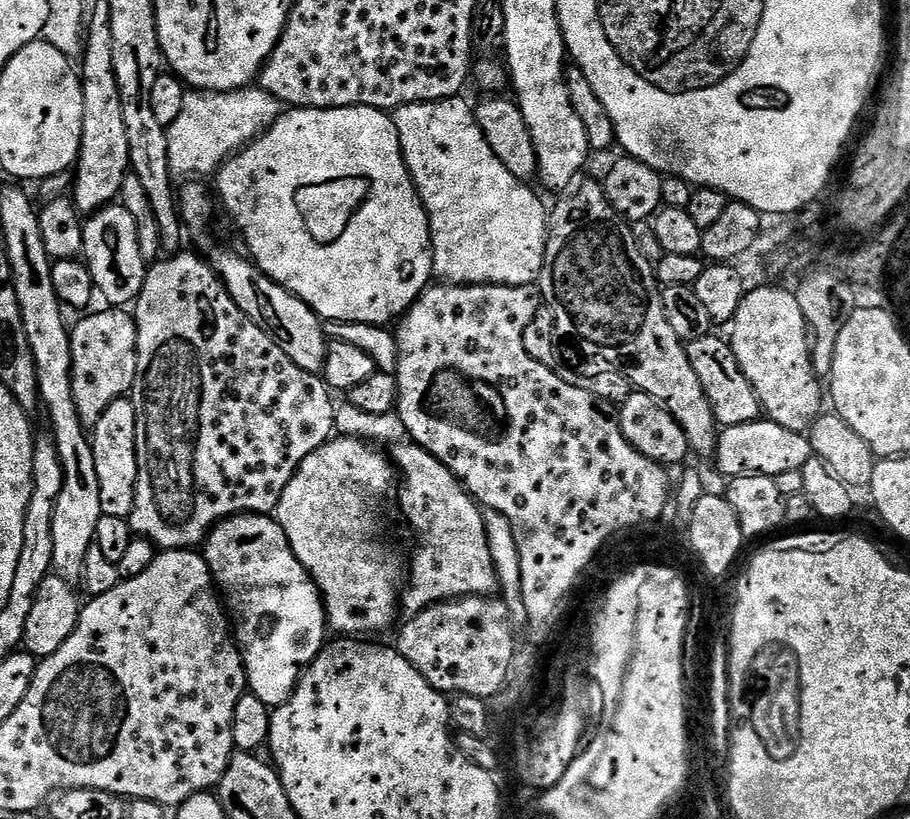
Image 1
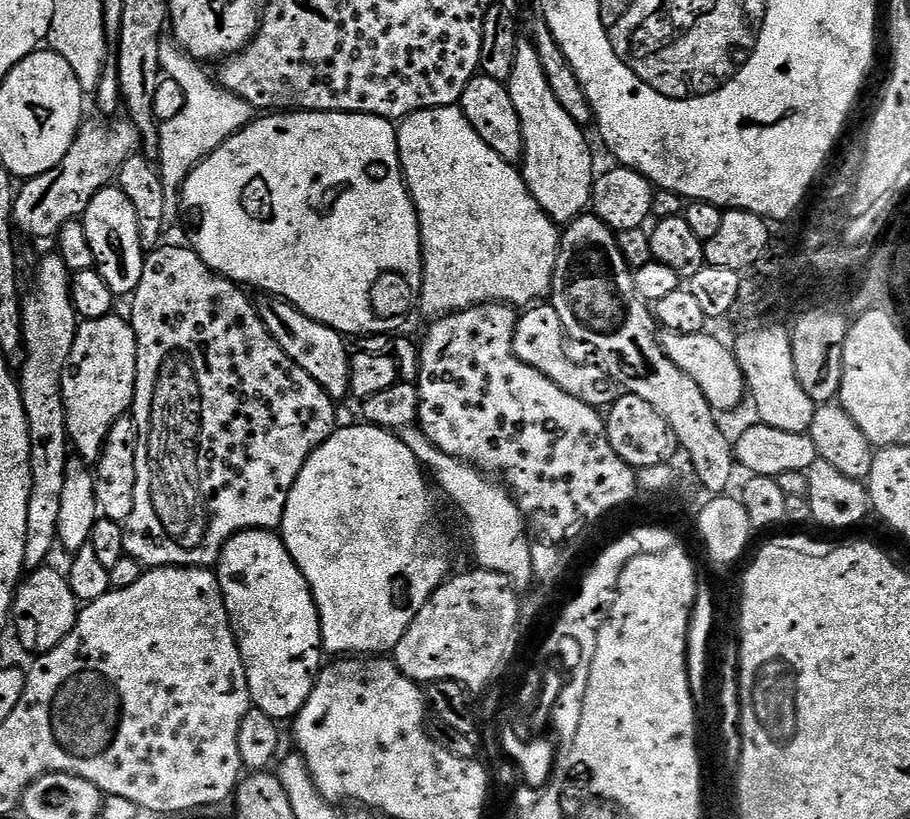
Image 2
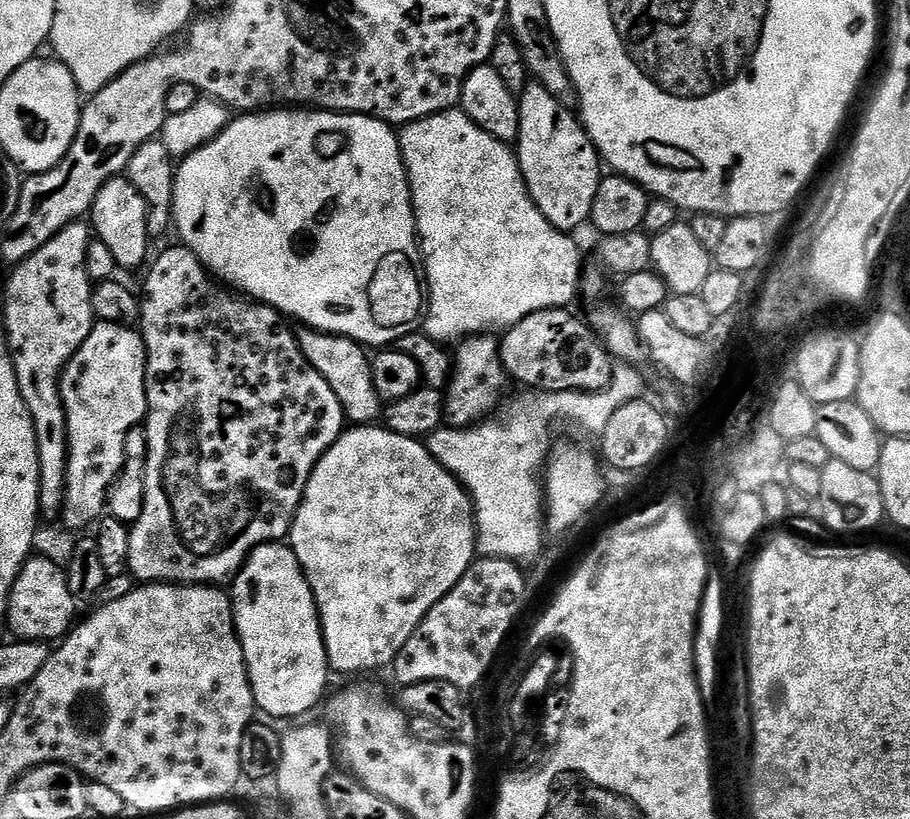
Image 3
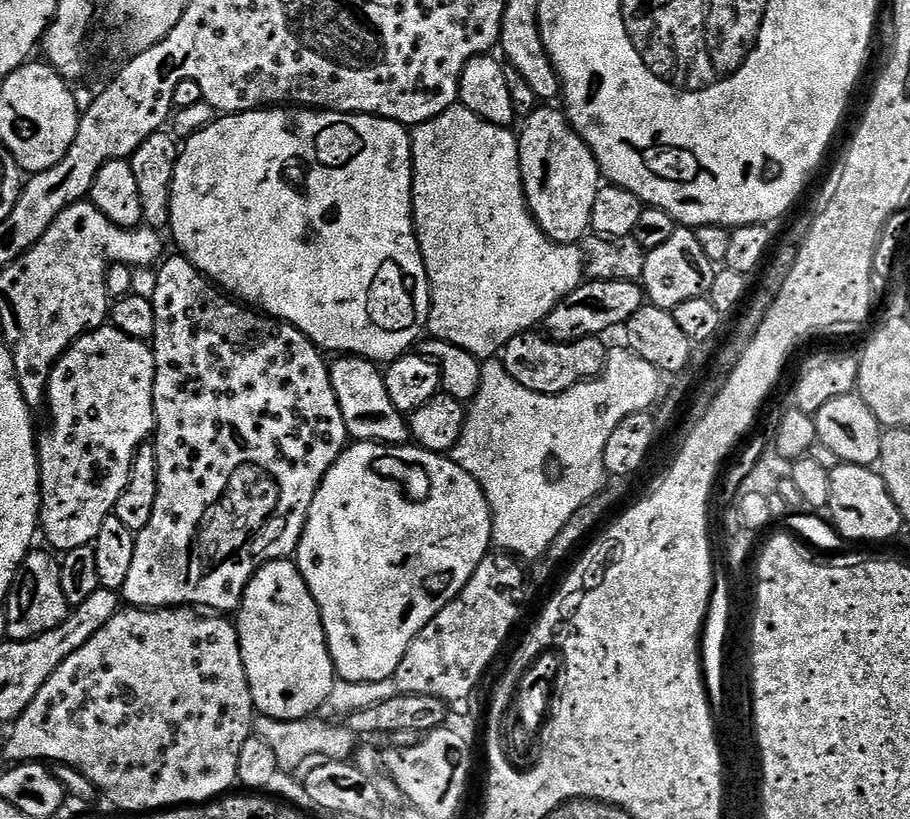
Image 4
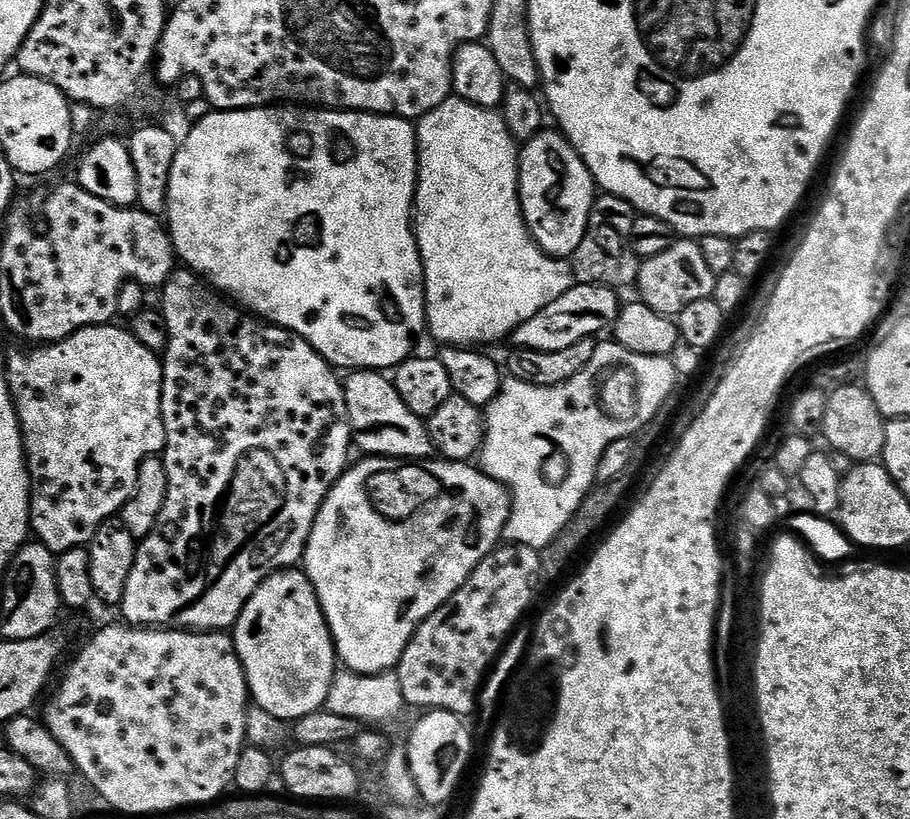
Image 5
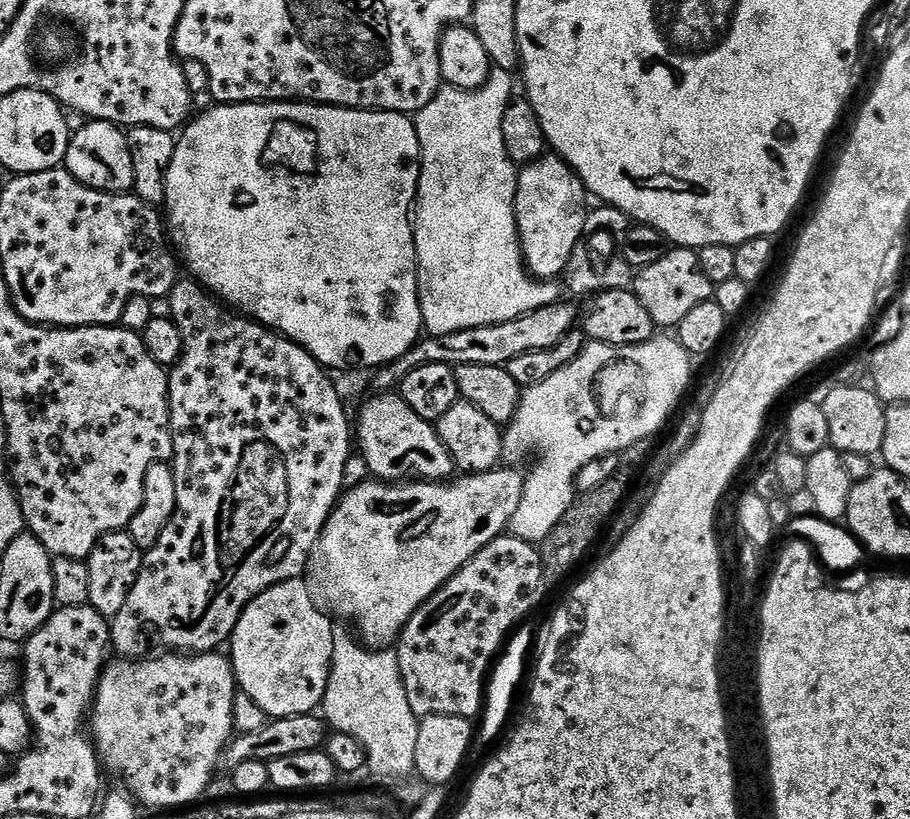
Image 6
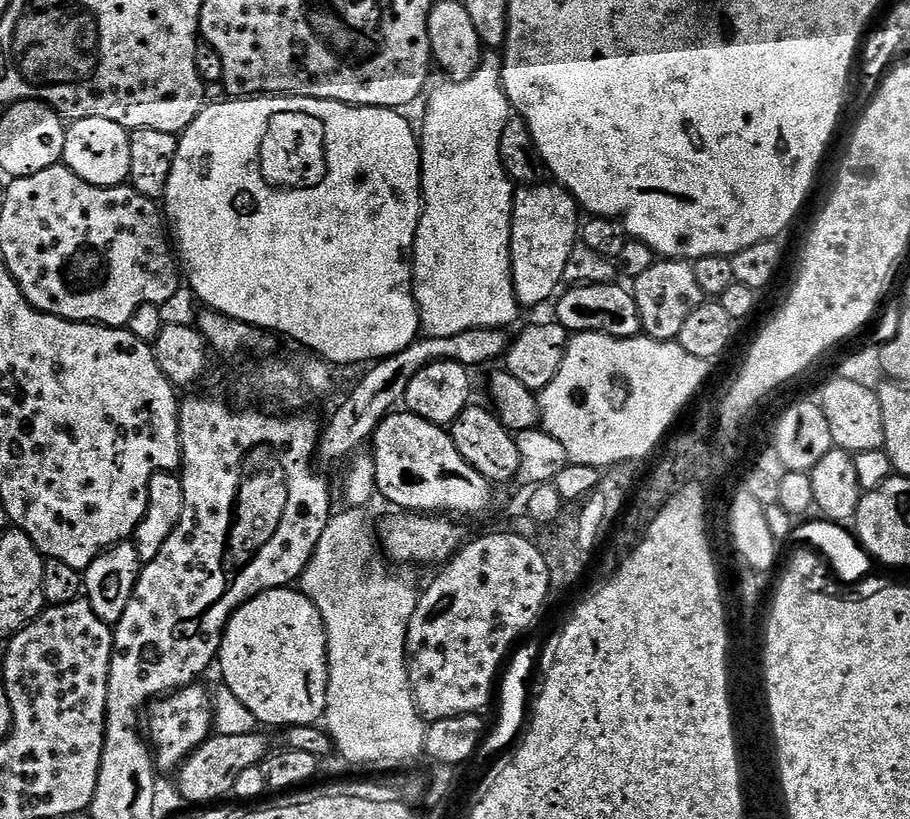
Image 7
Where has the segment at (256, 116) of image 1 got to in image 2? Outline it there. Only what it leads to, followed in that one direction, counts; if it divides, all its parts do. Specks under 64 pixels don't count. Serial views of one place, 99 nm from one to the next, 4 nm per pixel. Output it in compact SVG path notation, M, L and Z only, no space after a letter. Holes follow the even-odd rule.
M168 34L160 42L160 71L167 79L178 82L186 94L186 106L174 118L160 125L158 171L164 183L165 221L172 222L182 213L181 189L186 178L206 157L214 154L234 134L238 134L254 119L254 105L238 94L212 80L204 73L205 65L195 60L188 51Z

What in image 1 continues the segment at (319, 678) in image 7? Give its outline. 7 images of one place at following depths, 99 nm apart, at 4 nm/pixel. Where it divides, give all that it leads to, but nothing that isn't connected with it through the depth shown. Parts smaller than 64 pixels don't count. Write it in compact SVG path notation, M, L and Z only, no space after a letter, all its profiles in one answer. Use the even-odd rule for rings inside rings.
M268 514L229 516L219 524L213 524L208 539L202 545L202 555L210 566L217 589L226 597L234 621L234 639L244 660L247 691L262 698L262 702L274 710L294 694L296 683L300 681L305 667L312 663L312 659L325 646L326 613L320 590L302 562L298 562L282 526Z

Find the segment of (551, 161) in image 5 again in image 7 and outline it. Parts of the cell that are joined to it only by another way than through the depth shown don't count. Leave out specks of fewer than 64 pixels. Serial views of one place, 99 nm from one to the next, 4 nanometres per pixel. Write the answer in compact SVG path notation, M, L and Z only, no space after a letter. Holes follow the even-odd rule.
M555 182L524 186L515 193L512 205L512 281L521 305L544 304L557 295L556 287L564 284L566 262L570 262L570 254L582 232L580 216L580 205L567 189Z

